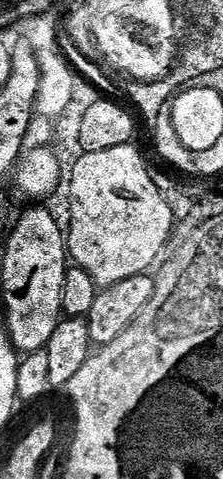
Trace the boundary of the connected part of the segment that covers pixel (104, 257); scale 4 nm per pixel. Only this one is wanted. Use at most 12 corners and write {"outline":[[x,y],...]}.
{"outline":[[135,145],[81,153],[75,265],[100,288],[149,273],[174,219]]}

